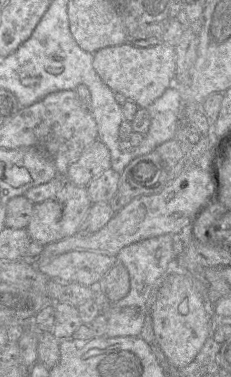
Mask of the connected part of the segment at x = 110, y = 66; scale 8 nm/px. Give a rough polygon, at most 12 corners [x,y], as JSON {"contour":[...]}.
{"contour":[[175,47],[93,54],[101,80],[148,108],[174,84]]}

